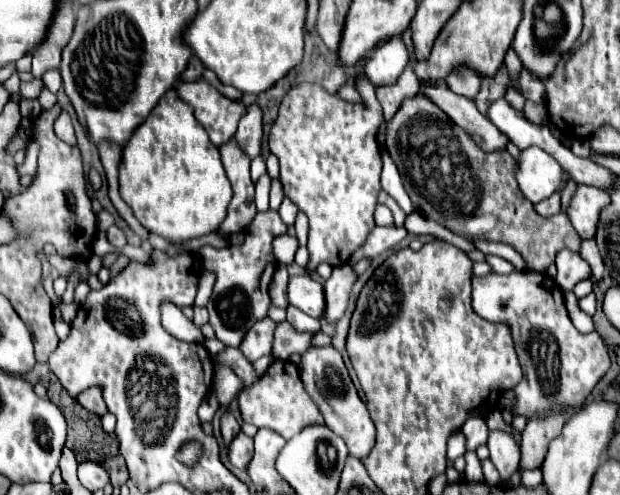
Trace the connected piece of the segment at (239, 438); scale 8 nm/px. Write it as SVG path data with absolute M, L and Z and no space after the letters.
M242 431L232 439L230 443L230 461L238 467L238 469L246 469L252 455L254 455L254 441L250 437L246 437Z

